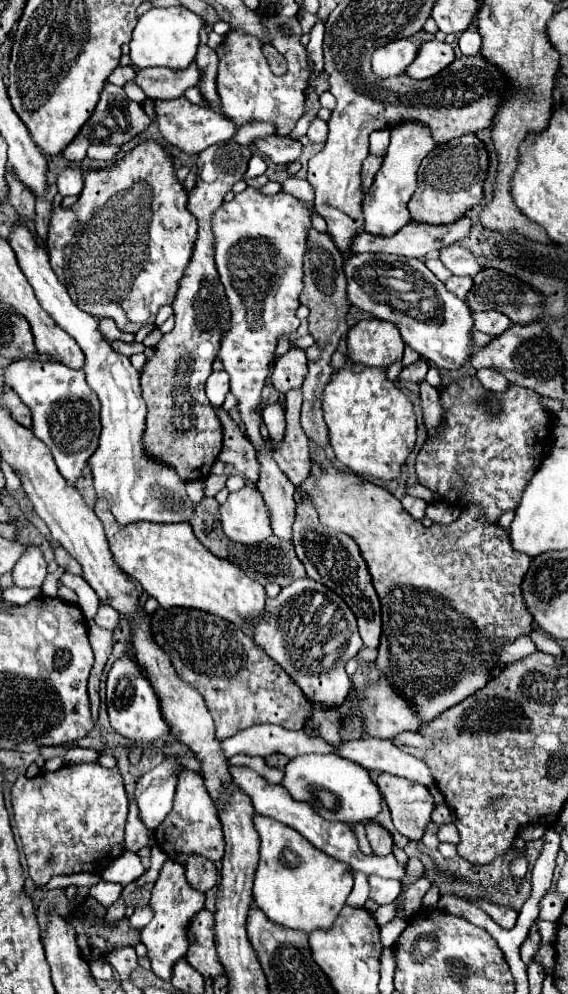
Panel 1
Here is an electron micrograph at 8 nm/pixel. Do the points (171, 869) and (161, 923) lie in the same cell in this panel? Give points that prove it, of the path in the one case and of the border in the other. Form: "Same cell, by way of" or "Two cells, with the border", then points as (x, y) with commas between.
Same cell, by way of (164, 882), (169, 917)

